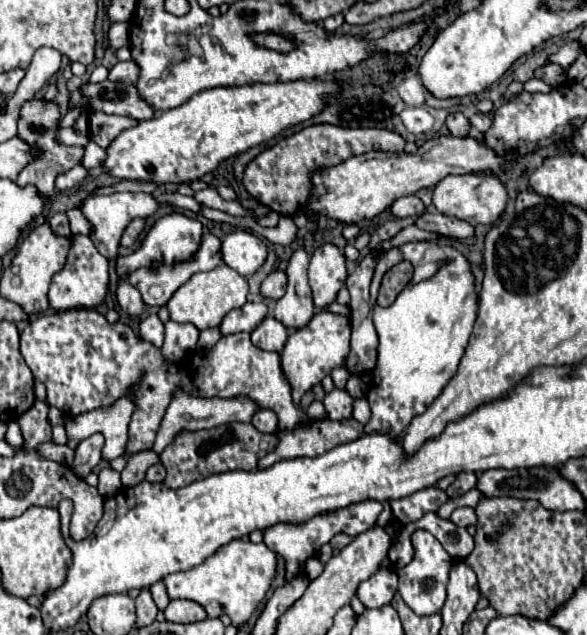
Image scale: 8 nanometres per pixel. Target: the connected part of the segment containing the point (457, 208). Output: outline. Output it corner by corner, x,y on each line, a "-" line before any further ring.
447,175
433,189
433,205
439,213
471,225
491,225
507,207
507,189
495,175

